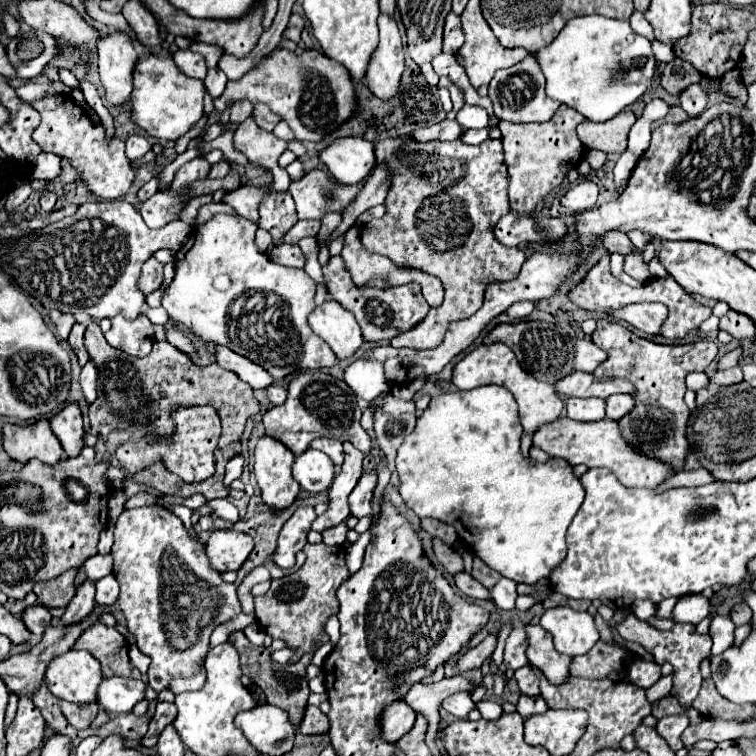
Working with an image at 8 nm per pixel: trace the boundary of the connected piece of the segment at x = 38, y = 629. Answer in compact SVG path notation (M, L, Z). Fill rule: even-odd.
M28 607L28 609L22 613L22 621L24 621L24 625L28 627L30 633L42 635L44 629L46 629L46 625L50 625L52 615L50 615L50 611L44 609L44 607Z

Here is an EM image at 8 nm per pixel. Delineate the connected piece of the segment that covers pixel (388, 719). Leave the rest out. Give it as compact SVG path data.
M394 701L384 707L384 713L380 713L380 737L394 743L412 729L414 721L416 713L404 701Z

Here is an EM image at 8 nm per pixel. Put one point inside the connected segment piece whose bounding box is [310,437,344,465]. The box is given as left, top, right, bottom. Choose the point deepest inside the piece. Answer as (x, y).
(332, 448)

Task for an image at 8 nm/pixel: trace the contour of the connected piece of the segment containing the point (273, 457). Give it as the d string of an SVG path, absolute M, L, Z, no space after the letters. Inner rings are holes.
M268 435L258 439L254 451L254 475L264 503L272 509L288 507L300 491L300 485L292 477L292 463L292 451L280 441Z

